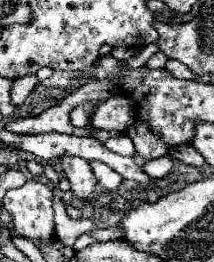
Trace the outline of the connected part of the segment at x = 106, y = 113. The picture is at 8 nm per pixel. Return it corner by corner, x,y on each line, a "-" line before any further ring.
113,94
107,100
99,100
89,120
93,128
107,132
125,132
133,122
135,118
131,116
131,106
127,104
127,98
119,94

